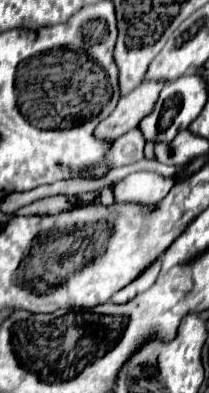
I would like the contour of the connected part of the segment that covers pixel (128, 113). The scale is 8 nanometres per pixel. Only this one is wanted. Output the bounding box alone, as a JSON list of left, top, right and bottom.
[95,79,165,141]

